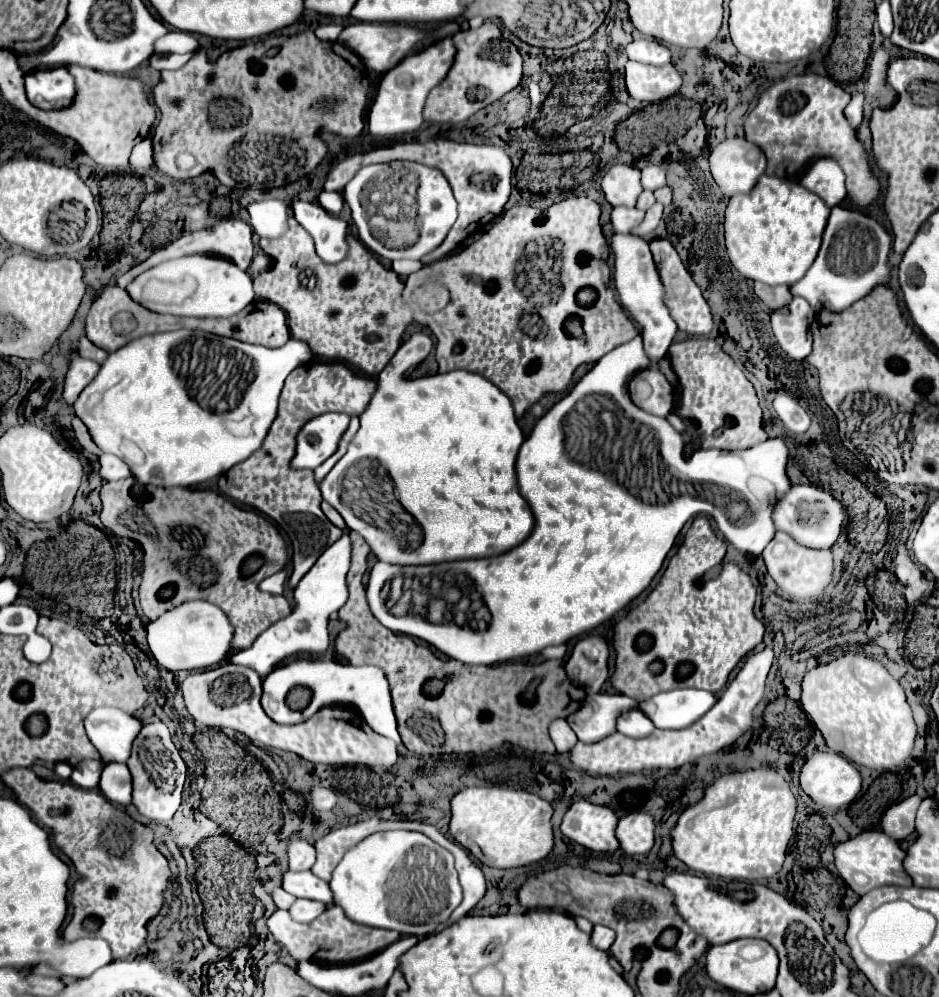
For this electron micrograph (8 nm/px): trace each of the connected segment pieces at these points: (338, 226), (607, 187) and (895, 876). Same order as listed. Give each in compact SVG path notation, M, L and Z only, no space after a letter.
M294 202L294 218L308 230L316 242L316 252L324 262L340 262L346 256L348 244L344 240L348 224L312 202Z
M612 164L602 178L602 192L612 206L636 206L642 192L640 170L628 164Z
M864 830L858 836L838 844L834 850L834 864L838 874L860 896L868 894L872 888L886 884L912 886L912 878L904 870L904 858L906 852L900 848L900 844L880 830Z

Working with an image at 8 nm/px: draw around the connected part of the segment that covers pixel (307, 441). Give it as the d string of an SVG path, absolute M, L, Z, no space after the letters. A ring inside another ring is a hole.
M328 412L312 418L300 430L296 458L292 460L292 466L310 470L320 466L326 458L332 456L332 452L338 450L340 438L346 432L348 424L350 424L348 414Z

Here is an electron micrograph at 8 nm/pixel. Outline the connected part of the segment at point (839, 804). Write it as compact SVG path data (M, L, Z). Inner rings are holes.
M816 752L802 766L800 786L816 804L822 804L828 810L840 810L844 806L850 806L860 796L862 778L860 772L854 768L854 764L850 764L844 756L836 752Z

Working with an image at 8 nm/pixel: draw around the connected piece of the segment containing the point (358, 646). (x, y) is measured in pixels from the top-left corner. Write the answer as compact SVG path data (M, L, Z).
M350 596L348 602L338 612L346 628L340 638L338 652L352 664L376 664L382 666L392 690L392 704L398 718L398 730L404 746L414 754L484 754L500 748L504 742L512 742L530 752L558 754L554 742L548 736L548 726L556 718L568 718L572 708L570 678L564 670L562 660L548 660L544 664L498 664L498 666L468 666L456 660L440 660L428 646L416 644L406 634L394 634L384 628L372 616L370 628L370 608L366 596Z

